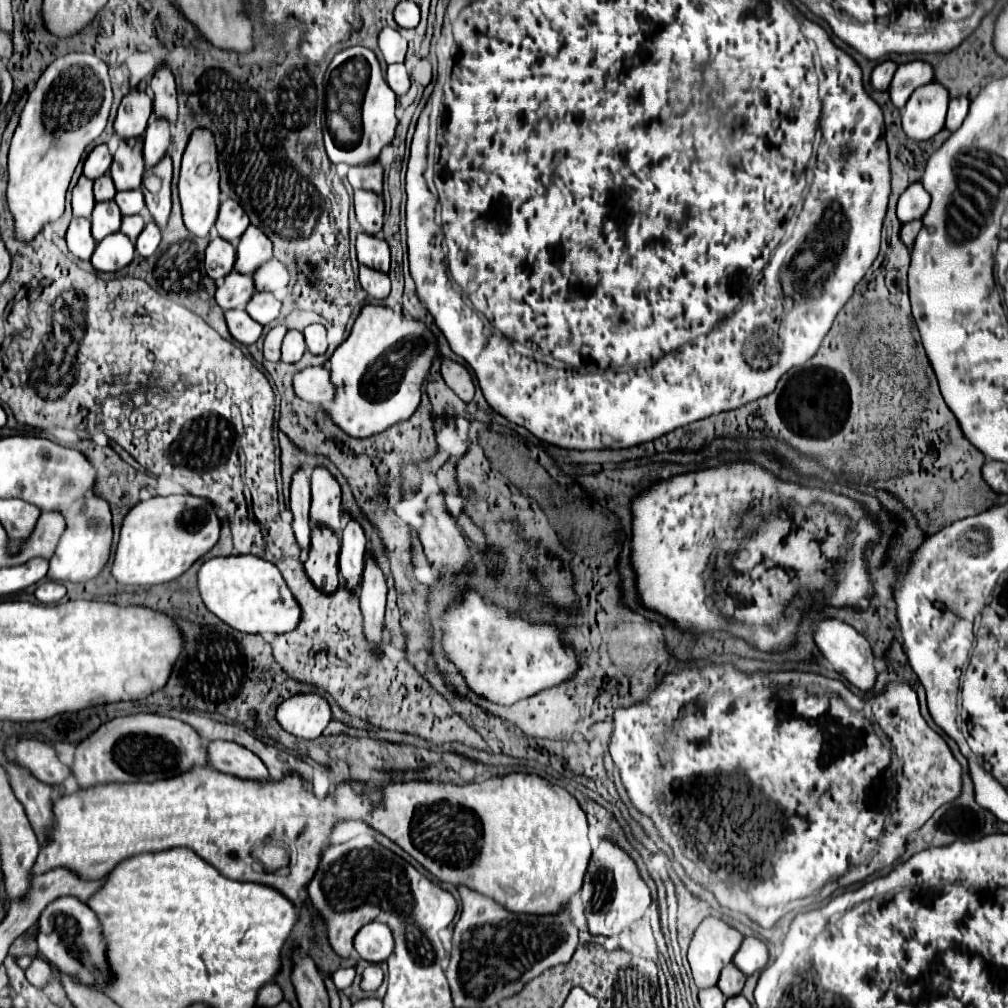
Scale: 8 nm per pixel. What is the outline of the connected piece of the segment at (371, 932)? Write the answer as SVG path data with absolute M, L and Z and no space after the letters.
M367 923L355 937L355 951L369 963L383 963L395 949L393 933L387 923Z

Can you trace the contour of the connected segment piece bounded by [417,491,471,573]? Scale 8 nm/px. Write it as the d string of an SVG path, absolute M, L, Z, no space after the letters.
M443 491L439 493L433 493L425 499L425 513L423 513L423 519L425 519L425 525L421 525L417 529L417 535L419 535L419 541L425 549L425 555L427 555L427 561L433 565L433 571L437 573L441 567L449 567L453 571L461 571L467 563L469 563L469 551L467 551L467 545L465 545L465 539L463 539L463 533L455 521L455 517L451 515L447 503L445 503L445 495Z

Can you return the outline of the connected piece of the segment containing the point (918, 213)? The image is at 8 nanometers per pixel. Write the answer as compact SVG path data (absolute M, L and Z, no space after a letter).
M911 183L907 191L897 201L897 217L901 223L911 221L911 219L921 219L923 213L927 211L931 199L929 193L923 189L921 183Z

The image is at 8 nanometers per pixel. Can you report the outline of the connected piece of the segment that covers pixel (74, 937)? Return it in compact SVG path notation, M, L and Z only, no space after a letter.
M59 897L45 907L39 917L37 947L51 965L79 985L105 993L115 981L115 973L107 961L107 939L101 921L97 913L77 897Z

